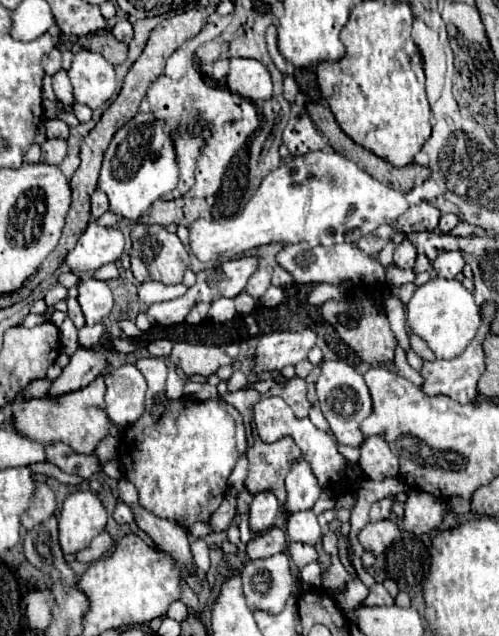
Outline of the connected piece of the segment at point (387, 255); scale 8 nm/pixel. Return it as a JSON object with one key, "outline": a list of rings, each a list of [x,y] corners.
{"outline":[[[395,235],[395,237],[391,237],[389,241],[387,241],[387,245],[383,247],[383,251],[379,253],[379,263],[383,265],[383,267],[389,267],[391,263],[393,263],[393,249],[395,249],[395,245],[401,241],[401,237],[399,235]]]}

